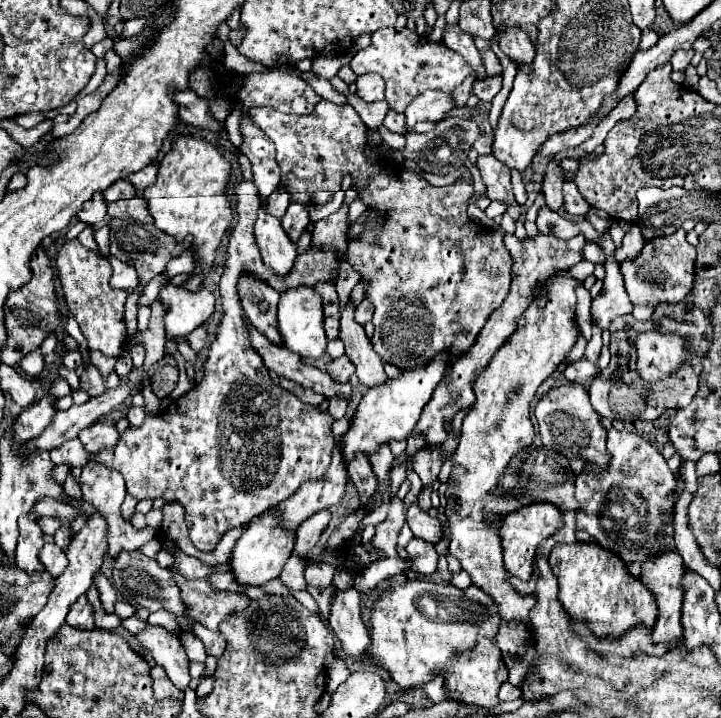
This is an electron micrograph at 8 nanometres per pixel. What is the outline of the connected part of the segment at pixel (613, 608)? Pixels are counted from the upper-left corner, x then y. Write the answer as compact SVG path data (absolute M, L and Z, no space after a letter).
M557 543L549 553L549 565L559 579L559 601L571 619L589 623L589 629L597 637L623 635L627 627L645 623L655 625L657 603L653 593L641 581L629 573L623 559L599 543Z

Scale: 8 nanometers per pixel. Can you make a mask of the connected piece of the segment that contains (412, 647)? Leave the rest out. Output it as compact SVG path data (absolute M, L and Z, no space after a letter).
M407 581L407 585L397 585L391 583L389 589L383 591L383 595L379 597L379 601L373 607L373 615L371 615L371 647L369 653L373 663L385 667L391 677L403 687L403 689L411 689L411 687L423 687L429 681L433 681L435 669L441 667L443 671L451 667L451 661L473 649L477 645L477 635L485 635L489 641L497 643L497 631L499 631L499 623L501 623L501 615L499 615L499 607L495 603L495 599L485 593L481 587L477 585L469 585L467 589L459 589L451 583L429 583L429 581Z

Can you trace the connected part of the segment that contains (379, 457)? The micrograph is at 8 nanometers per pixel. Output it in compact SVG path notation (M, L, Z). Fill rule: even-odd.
M389 445L381 447L381 451L377 451L377 455L371 455L369 461L373 463L373 471L375 471L377 479L379 479L381 491L385 491L385 503L387 503L389 501L389 491L387 491L387 475L389 473L387 471L389 471L389 467L393 465L394 461L393 453L391 453Z

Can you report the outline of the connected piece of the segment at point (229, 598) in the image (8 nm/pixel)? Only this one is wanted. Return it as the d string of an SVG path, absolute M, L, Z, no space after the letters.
M175 573L177 585L181 587L181 597L189 603L189 611L193 611L193 619L205 625L211 631L219 631L219 623L225 621L233 613L245 613L251 605L251 599L245 593L229 593L217 591L209 583L209 579L189 581Z

